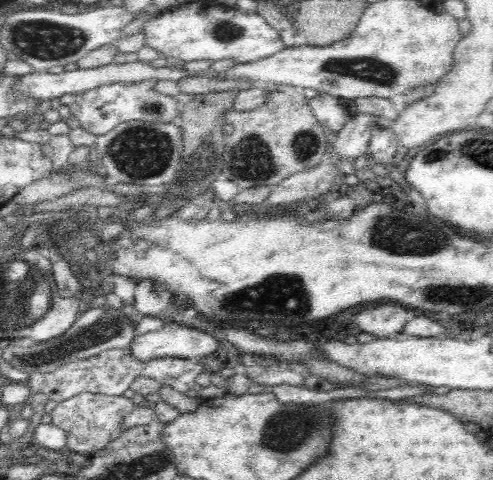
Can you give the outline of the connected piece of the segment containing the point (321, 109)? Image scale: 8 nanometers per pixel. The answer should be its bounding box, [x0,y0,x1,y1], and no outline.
[309,93,354,132]

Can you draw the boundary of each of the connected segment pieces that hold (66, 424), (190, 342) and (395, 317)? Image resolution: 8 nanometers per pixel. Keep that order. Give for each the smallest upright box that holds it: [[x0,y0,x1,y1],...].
[[51,392,135,456],[130,324,220,360],[356,304,406,339]]

